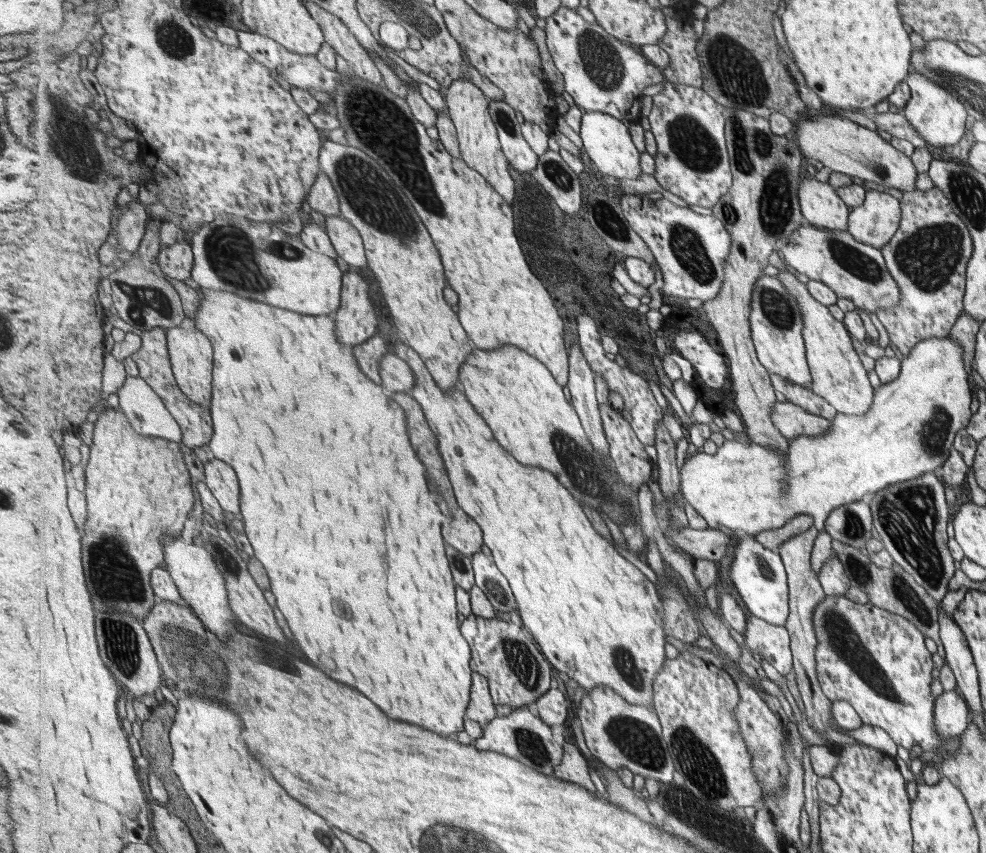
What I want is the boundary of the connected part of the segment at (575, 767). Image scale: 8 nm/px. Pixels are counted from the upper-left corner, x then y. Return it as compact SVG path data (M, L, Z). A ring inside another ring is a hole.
M575 742L573 744L564 743L563 745L564 758L560 766L556 767L556 777L564 781L580 784L587 790L596 793L595 782L591 780L591 768L589 768L591 762L589 759L581 753Z

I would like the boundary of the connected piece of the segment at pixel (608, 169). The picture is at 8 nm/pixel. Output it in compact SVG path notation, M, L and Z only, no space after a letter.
M585 111L579 134L589 158L601 173L631 180L637 180L644 174L641 168L641 152L629 136L629 126L625 126L617 117L601 111Z

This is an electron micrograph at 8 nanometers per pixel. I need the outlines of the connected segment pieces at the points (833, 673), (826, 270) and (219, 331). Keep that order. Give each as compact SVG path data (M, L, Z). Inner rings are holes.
M831 595L813 612L813 623L818 638L817 672L826 695L832 701L850 702L864 724L882 728L896 746L903 746L909 751L913 744L917 744L922 753L932 753L938 757L936 748L943 746L943 739L934 725L933 696L929 691L934 663L918 624L887 612L872 602L859 604L846 596Z
M807 222L788 239L789 243L780 252L783 261L799 273L805 274L809 279L824 282L837 293L839 298L850 299L858 308L873 313L880 308L896 306L900 302L900 288L897 288L896 281L893 280L885 266L881 249L859 242L849 231L819 228Z
M201 288L201 292L202 296L196 312L195 321L197 329L201 329L201 331L209 337L209 340L212 341L215 362L213 373L213 399L211 400L211 412L214 420L215 434L213 440L209 442L207 446L211 450L214 458L223 460L227 462L227 464L233 464L233 468L237 468L237 474L239 474L239 480L241 480L241 514L244 518L248 537L255 549L255 557L257 560L261 560L261 564L265 566L268 576L271 576L273 594L277 596L277 602L279 604L278 609L283 616L285 616L286 620L289 620L287 624L291 626L291 630L295 632L295 638L297 638L297 642L299 642L302 652L305 652L305 656L309 658L315 666L319 666L323 672L327 672L327 674L333 676L335 680L341 680L343 684L355 686L355 688L359 688L361 692L365 692L365 696L369 696L369 698L371 698L385 714L389 714L391 718L405 720L405 722L411 722L411 724L419 724L419 726L443 736L449 736L451 738L456 737L457 734L465 730L464 720L467 717L468 706L471 704L470 700L472 699L472 673L474 672L471 665L472 645L470 645L469 641L464 637L461 624L459 624L458 600L455 598L456 580L453 574L451 574L452 563L446 551L447 544L444 541L444 533L441 532L445 514L441 512L441 508L439 508L437 502L435 502L435 496L433 496L431 490L429 490L427 476L425 476L425 466L423 466L423 462L419 460L419 456L417 456L417 452L415 452L415 448L413 448L413 444L411 444L411 440L409 440L408 418L405 409L397 404L397 402L393 401L390 393L388 393L382 385L377 384L363 372L363 369L359 368L357 358L355 358L356 346L341 344L341 341L337 340L337 323L333 315L311 316L301 314L300 312L279 308L227 291Z

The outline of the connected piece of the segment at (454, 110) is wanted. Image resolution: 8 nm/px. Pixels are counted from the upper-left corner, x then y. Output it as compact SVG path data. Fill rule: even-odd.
M469 77L457 79L445 92L450 117L458 130L464 161L480 172L507 200L513 204L516 180L510 171L510 162L500 142L500 132L490 112L488 96Z

